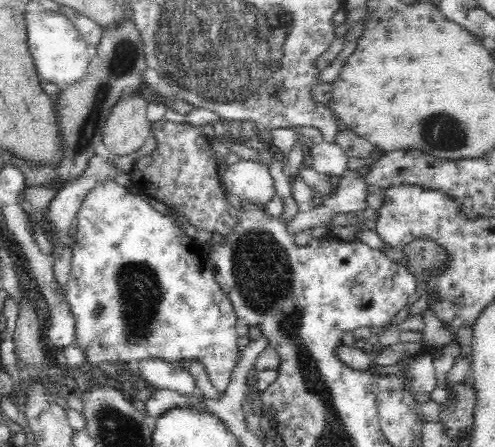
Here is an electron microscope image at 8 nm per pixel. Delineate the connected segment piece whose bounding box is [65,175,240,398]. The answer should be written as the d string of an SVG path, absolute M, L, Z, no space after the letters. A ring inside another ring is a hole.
M110 175L105 177L100 183L94 186L91 193L84 197L84 203L76 219L75 245L72 249L70 279L65 285L68 293L67 301L71 303L72 312L75 312L77 327L79 332L79 348L85 352L92 364L107 362L110 358L121 358L134 365L140 358L156 356L168 362L177 362L181 359L200 358L205 364L205 370L213 383L213 387L218 392L218 398L224 394L228 384L230 384L231 374L238 362L240 350L236 346L236 313L232 302L228 296L220 289L220 285L215 280L214 270L208 266L205 253L200 245L192 240L184 230L179 229L170 217L163 216L142 199L141 194L134 196L130 194L128 188L116 184Z

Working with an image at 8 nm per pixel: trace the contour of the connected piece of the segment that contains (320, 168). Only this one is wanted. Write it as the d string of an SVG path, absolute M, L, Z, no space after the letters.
M325 139L320 144L314 144L307 150L312 157L313 170L332 178L340 178L347 170L348 157L338 142L328 142Z

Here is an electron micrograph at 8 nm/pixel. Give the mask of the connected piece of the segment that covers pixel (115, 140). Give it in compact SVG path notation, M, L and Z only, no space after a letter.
M138 92L122 98L112 109L103 132L103 143L110 156L136 154L150 133L146 119L146 102Z

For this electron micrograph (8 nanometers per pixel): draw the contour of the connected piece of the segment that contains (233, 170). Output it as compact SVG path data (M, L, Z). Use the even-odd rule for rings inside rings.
M252 157L241 159L241 161L227 167L223 180L228 193L238 196L244 206L264 208L274 198L274 180L270 175L269 167L266 162L254 161Z

